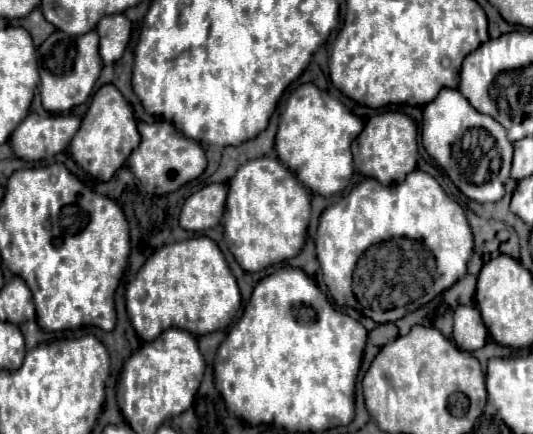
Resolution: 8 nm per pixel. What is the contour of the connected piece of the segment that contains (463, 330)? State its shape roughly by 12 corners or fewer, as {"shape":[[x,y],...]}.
{"shape":[[476,306],[454,312],[454,342],[474,352],[488,342]]}

